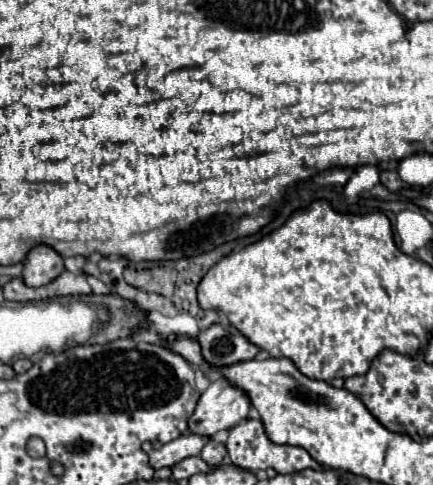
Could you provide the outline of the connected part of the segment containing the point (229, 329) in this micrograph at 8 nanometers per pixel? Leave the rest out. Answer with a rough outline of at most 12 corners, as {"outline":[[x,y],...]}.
{"outline":[[231,324],[197,334],[213,368],[253,360],[259,350]]}

